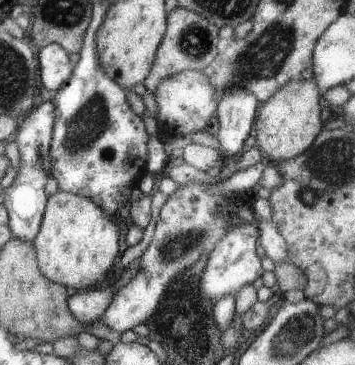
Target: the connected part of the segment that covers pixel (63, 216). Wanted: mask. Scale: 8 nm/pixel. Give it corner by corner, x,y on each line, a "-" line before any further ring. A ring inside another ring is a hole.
65,191
53,192
47,197
37,234
32,245
39,272
51,282
63,285
70,292
77,292
97,284
113,266
113,258
119,254
119,229
117,217
105,214
92,200

